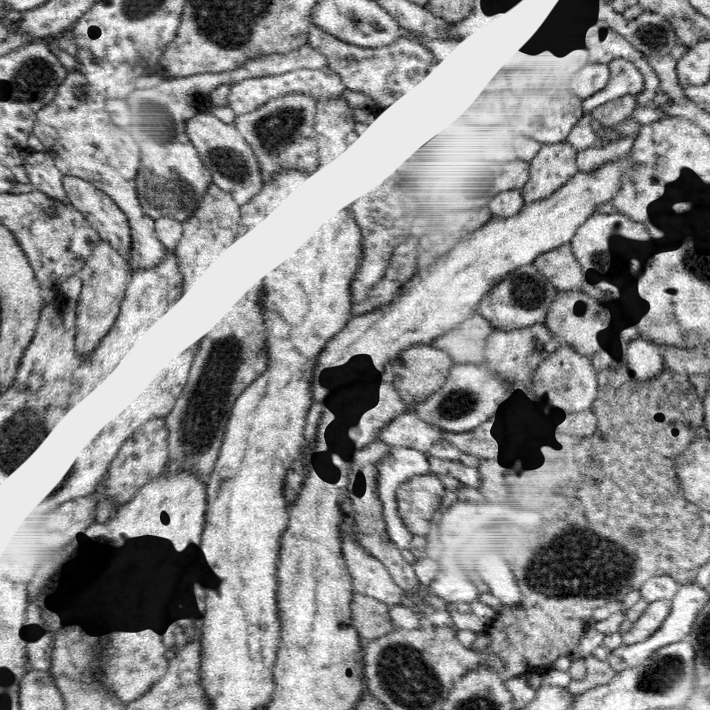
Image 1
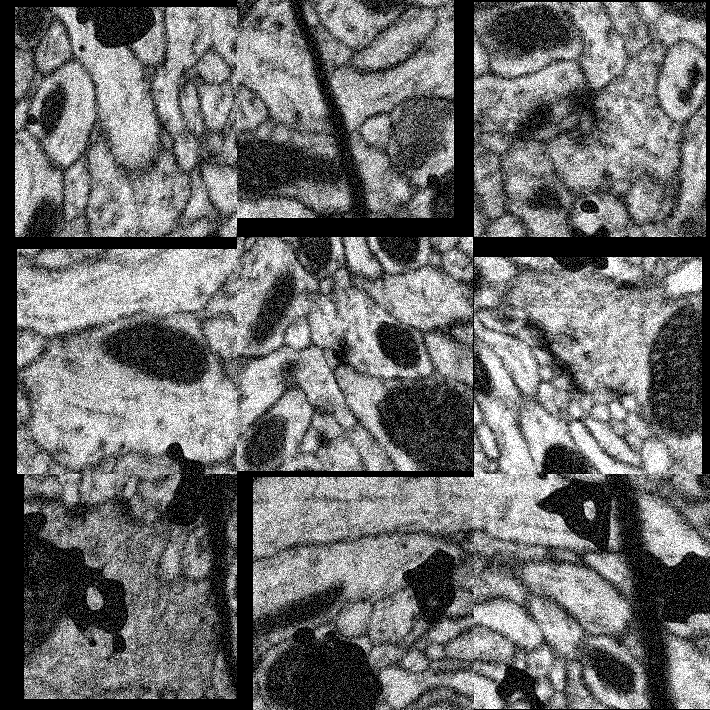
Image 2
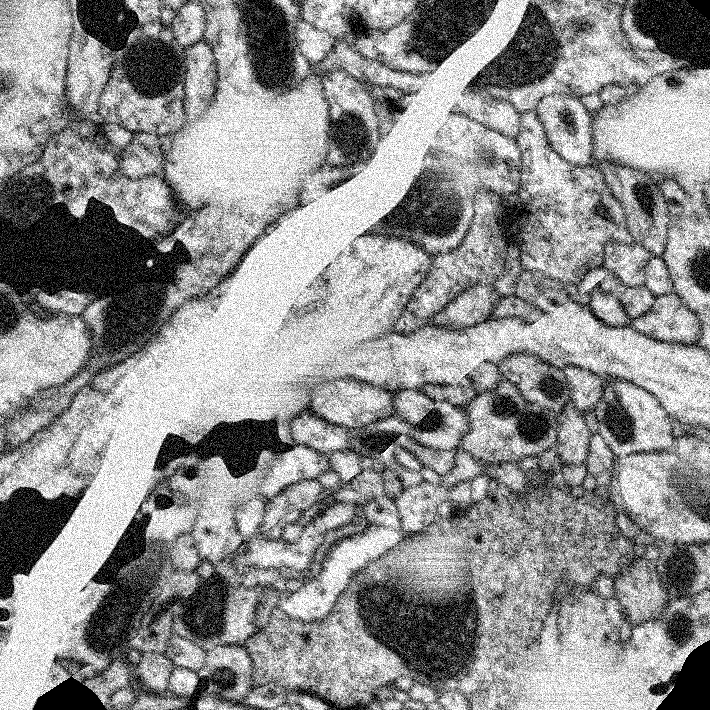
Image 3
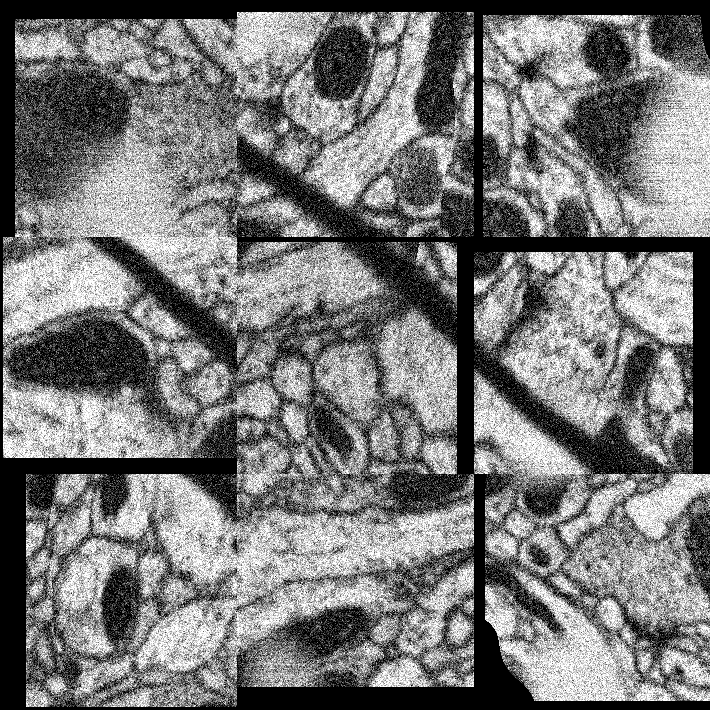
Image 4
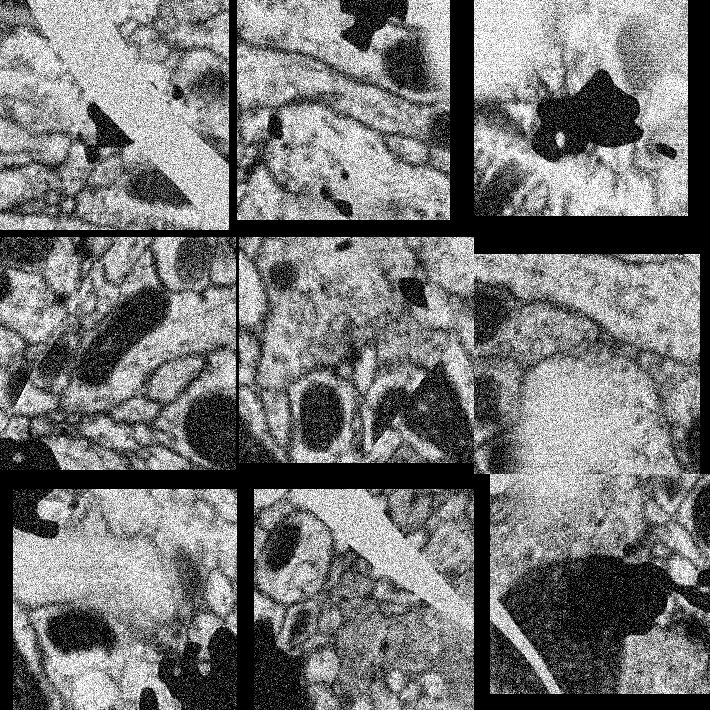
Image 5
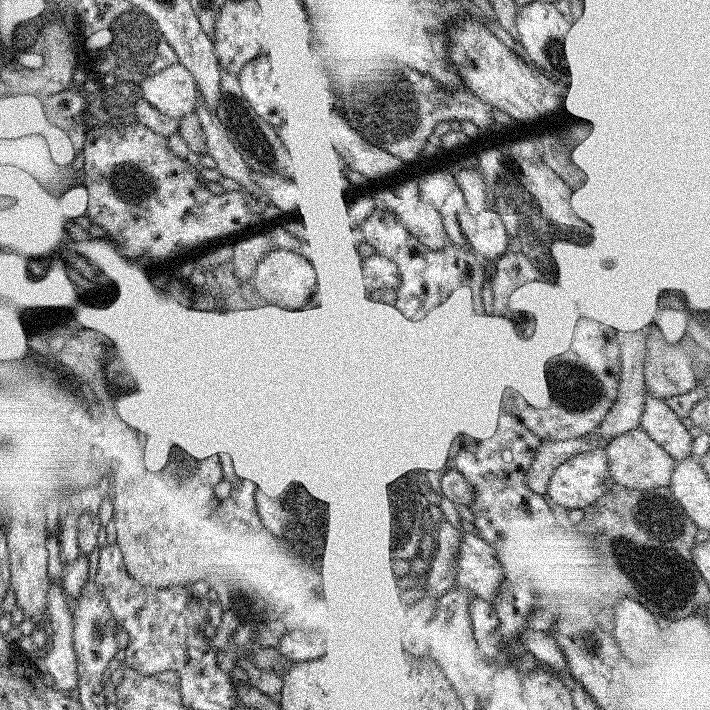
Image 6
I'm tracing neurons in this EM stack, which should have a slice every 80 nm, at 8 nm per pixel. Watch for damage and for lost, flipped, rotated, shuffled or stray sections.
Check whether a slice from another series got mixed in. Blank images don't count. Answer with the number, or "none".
6

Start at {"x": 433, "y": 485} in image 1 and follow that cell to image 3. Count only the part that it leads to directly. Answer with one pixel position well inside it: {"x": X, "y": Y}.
{"x": 280, "y": 510}

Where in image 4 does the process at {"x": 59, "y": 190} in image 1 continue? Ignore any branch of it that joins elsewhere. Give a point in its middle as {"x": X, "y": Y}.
{"x": 391, "y": 27}

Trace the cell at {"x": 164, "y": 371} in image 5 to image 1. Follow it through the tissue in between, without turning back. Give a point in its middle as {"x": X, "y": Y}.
{"x": 101, "y": 211}

